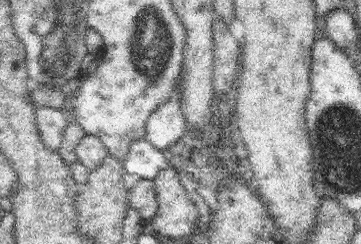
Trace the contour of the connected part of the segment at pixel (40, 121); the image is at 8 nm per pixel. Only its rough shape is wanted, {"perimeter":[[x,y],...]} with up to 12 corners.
{"perimeter":[[35,109],[41,145],[57,151],[67,127],[61,109]]}

